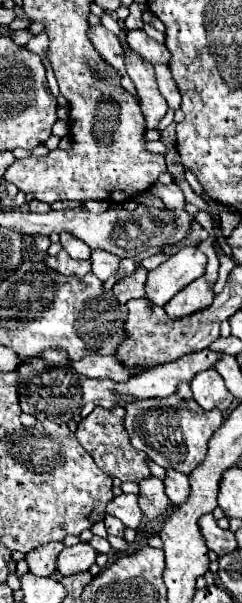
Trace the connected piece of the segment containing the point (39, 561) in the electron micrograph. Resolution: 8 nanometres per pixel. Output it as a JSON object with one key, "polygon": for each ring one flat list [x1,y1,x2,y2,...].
{"polygon":[[62,542,46,544,44,548,38,548,30,554,26,554,26,562,30,566,30,572,36,576,50,576,56,572,56,558,62,550]]}

